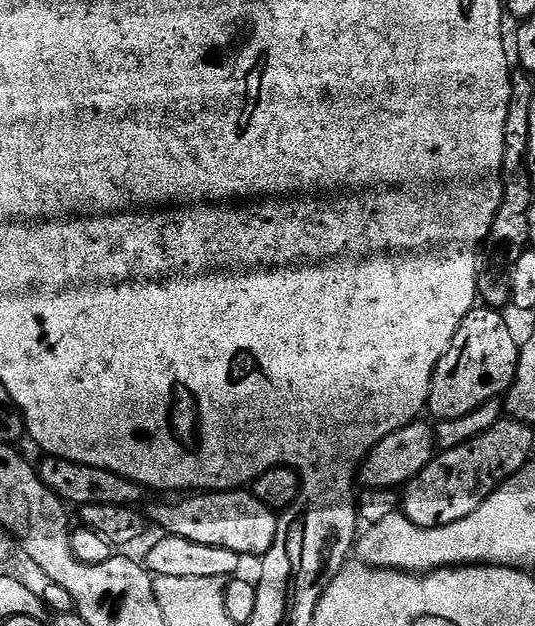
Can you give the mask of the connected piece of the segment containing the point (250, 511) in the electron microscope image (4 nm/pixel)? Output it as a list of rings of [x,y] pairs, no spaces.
[[[249,490],[190,493],[179,499],[182,499],[179,503],[158,503],[148,511],[149,522],[153,526],[155,523],[163,536],[196,541],[196,545],[216,545],[216,549],[232,549],[232,553],[243,557],[261,557],[272,549],[280,533],[279,516]]]

